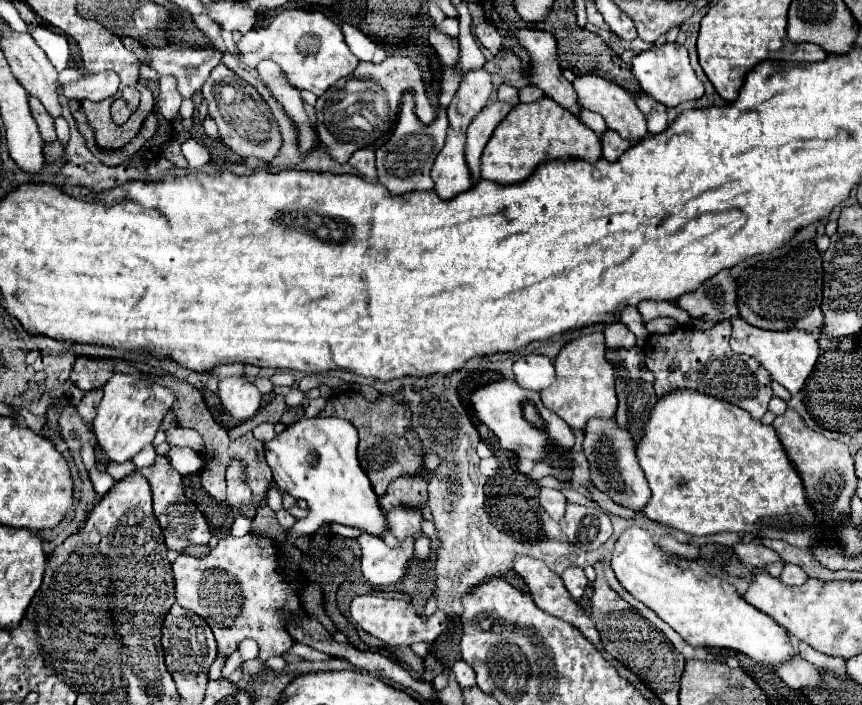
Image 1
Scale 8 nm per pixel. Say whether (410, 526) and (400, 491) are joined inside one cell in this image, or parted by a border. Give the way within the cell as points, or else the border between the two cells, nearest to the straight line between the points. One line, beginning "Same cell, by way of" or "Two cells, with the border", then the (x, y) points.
Two cells, with the border (386, 512), (390, 512), (391, 510), (400, 507), (414, 508), (421, 511)

